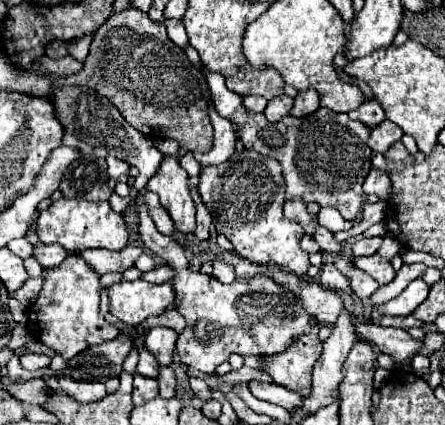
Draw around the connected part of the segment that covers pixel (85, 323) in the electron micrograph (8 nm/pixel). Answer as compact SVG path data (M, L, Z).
M69 254L61 266L45 272L45 282L39 298L29 306L31 332L65 360L73 358L87 346L111 340L119 334L119 328L101 316L99 290L101 284L95 270L87 262L81 262L75 254Z

